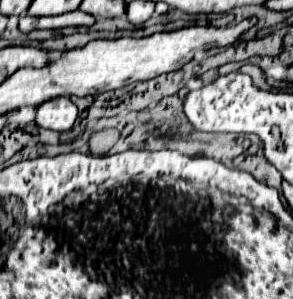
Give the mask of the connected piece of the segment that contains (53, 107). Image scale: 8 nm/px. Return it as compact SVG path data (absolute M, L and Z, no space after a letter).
M56 98L38 108L36 124L54 132L68 132L78 118L78 108L70 102L70 98Z

